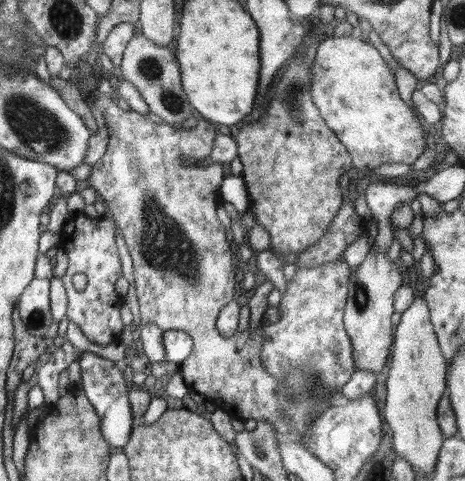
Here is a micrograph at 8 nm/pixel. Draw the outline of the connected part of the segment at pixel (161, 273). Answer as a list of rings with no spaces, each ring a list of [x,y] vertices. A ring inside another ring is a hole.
[[[98,93],[94,108],[98,126],[105,126],[109,137],[106,152],[91,166],[86,182],[90,188],[94,188],[98,199],[107,208],[108,217],[122,233],[133,260],[141,322],[155,324],[163,331],[183,330],[192,337],[192,352],[179,367],[188,390],[204,396],[204,400],[210,401],[231,418],[244,422],[249,419],[257,422],[266,420],[271,423],[278,436],[308,438],[318,416],[330,406],[346,403],[345,396],[341,392],[331,394],[329,390],[325,390],[309,366],[290,366],[285,380],[280,382],[272,376],[261,361],[262,323],[255,330],[250,327],[242,332],[237,330],[230,338],[224,338],[216,328],[216,319],[222,307],[237,295],[234,293],[236,282],[230,242],[226,239],[227,230],[217,217],[217,209],[221,205],[220,187],[226,171],[223,165],[209,160],[214,138],[218,133],[215,125],[204,117],[198,120],[198,125],[193,129],[154,123],[147,115],[132,109],[124,110],[104,93]],[[180,156],[194,158],[195,163],[187,167],[180,163]]]

